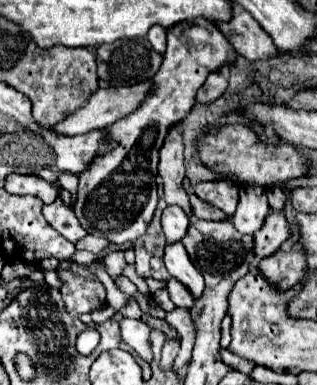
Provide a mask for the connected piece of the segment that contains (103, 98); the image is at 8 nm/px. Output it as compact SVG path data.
M151 82L121 88L99 88L95 94L87 98L87 104L83 104L79 112L71 112L67 120L61 120L59 124L51 126L51 130L65 136L79 136L91 130L105 130L115 120L135 112L149 88Z

